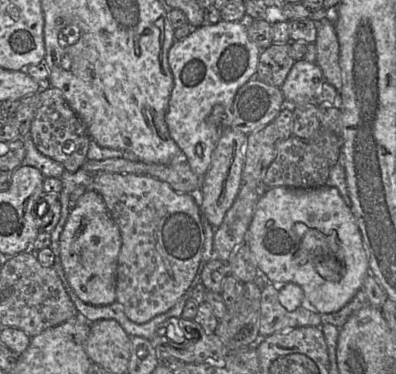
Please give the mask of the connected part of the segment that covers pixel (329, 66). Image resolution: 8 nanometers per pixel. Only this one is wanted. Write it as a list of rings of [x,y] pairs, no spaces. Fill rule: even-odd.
[[[327,18],[317,22],[316,64],[323,73],[325,82],[335,87],[338,94],[342,87],[341,69],[339,66],[339,42],[334,24]]]

